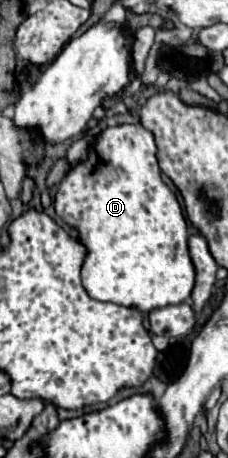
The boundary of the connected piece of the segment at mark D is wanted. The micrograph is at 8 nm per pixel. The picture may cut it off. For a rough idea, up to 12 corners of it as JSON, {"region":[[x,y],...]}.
{"region":[[140,123],[106,127],[56,215],[92,299],[194,287],[188,223]]}

